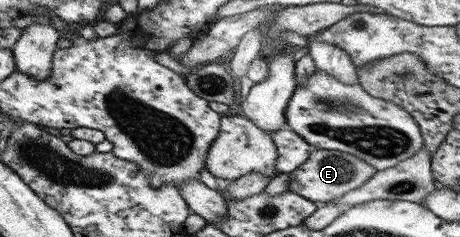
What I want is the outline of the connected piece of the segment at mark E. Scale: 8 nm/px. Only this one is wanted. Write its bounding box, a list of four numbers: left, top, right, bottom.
[288,148,375,203]

